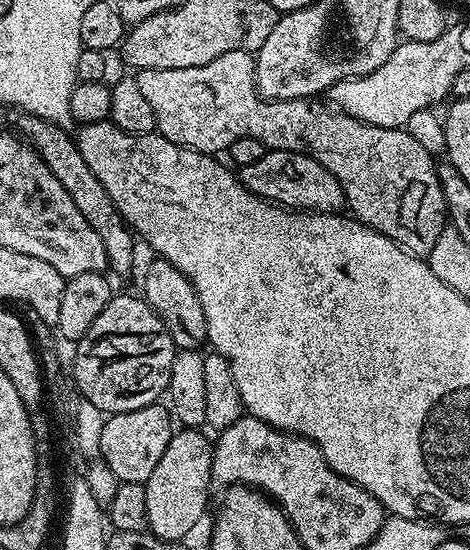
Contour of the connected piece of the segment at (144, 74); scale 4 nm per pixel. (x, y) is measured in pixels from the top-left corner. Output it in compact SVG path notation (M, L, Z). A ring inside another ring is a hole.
M238 49L237 51L228 51L226 55L221 55L221 59L213 59L213 63L205 63L201 67L181 67L173 71L141 69L134 74L134 79L137 87L141 87L141 95L145 95L146 101L149 102L149 107L153 107L153 119L155 120L155 128L159 136L169 139L169 143L177 143L181 147L192 149L198 153L219 155L219 153L222 154L227 150L237 139L252 137L260 141L262 145L267 146L268 149L297 151L298 153L309 155L313 159L317 159L317 163L321 163L321 167L325 167L325 171L329 171L329 175L333 175L333 179L337 179L337 183L341 183L341 191L347 200L346 208L349 210L350 216L354 217L361 224L368 225L370 229L377 230L381 235L393 239L401 248L408 249L416 257L426 258L427 253L433 251L433 243L437 243L437 235L441 235L443 226L448 224L449 218L447 208L445 207L445 199L441 195L441 183L437 179L437 161L431 158L430 151L413 134L407 133L411 131L408 131L406 128L386 129L385 127L370 125L361 119L353 119L348 113L343 113L340 109L334 108L319 99L269 101L266 97L259 94L255 86L255 59L252 54Z

